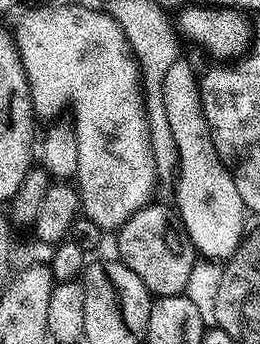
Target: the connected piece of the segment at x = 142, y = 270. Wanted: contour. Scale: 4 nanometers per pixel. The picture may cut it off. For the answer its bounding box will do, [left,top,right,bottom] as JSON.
[117,203,195,297]

